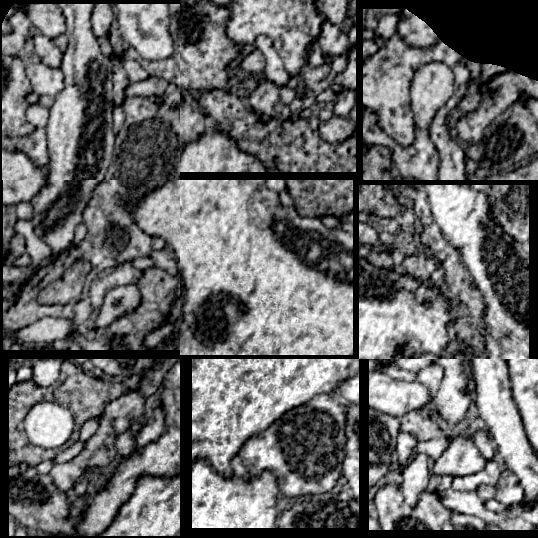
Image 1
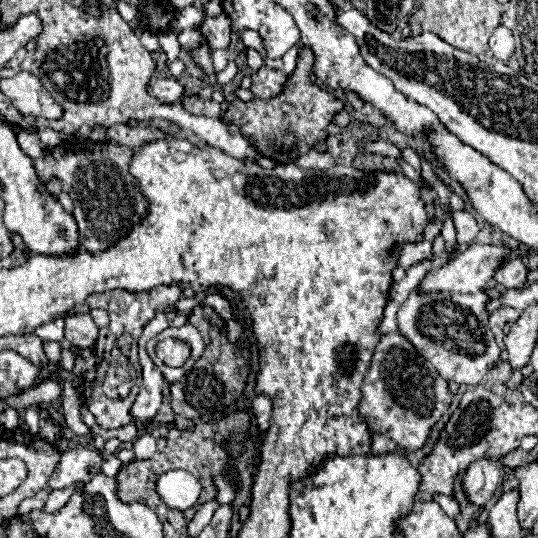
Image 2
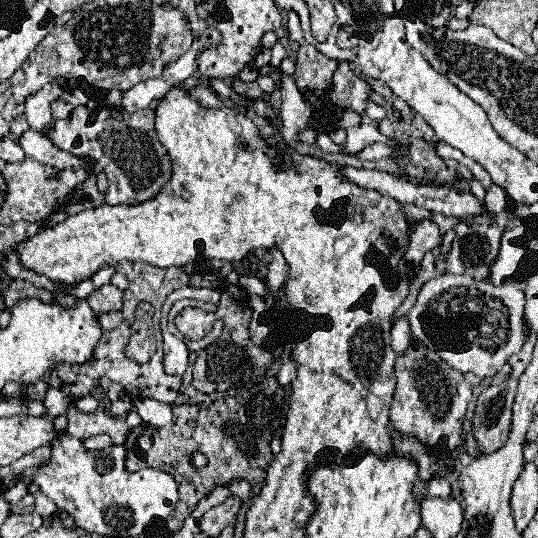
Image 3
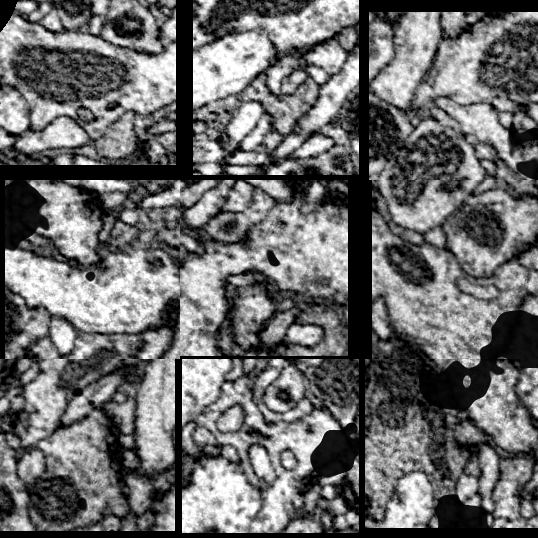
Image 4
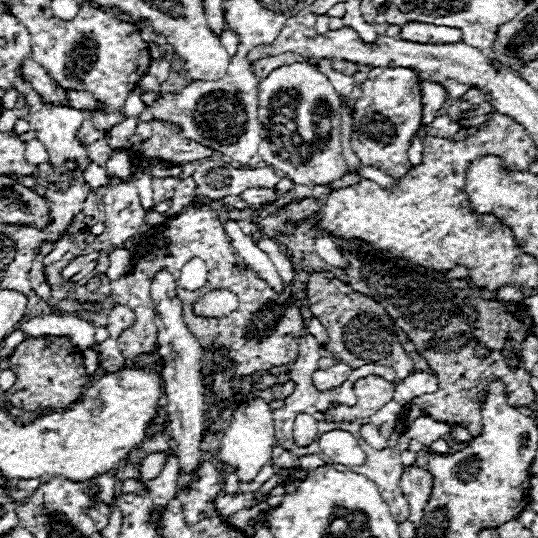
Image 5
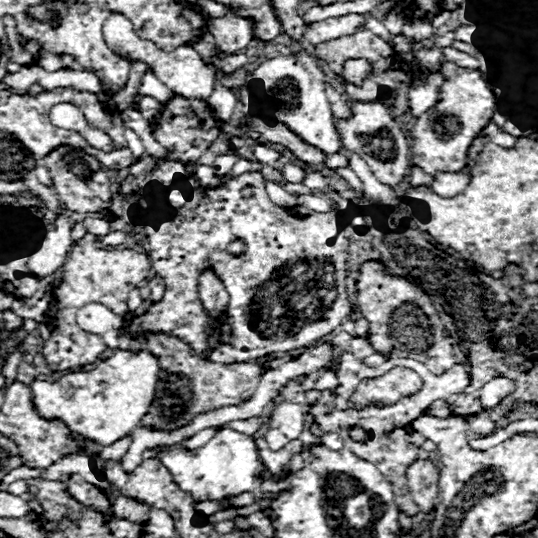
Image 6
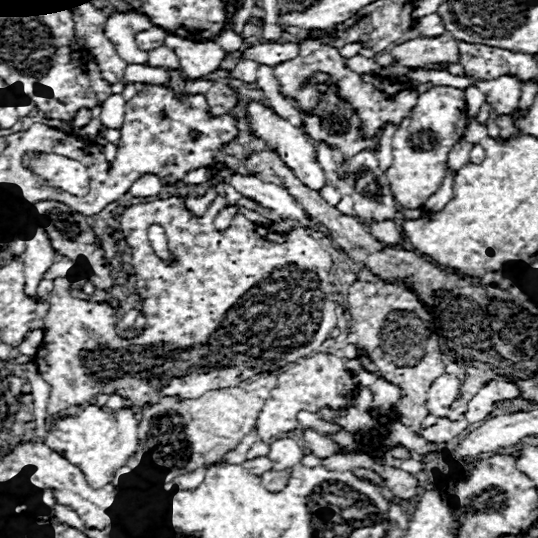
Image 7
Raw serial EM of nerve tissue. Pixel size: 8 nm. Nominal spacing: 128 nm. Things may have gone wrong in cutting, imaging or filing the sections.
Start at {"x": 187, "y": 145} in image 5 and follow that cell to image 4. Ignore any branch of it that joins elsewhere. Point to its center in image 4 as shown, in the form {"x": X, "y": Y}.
{"x": 285, "y": 111}

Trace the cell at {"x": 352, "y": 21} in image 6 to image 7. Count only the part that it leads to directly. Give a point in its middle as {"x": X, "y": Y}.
{"x": 271, "y": 54}

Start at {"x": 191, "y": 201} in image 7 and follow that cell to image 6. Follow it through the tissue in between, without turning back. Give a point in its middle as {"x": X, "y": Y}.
{"x": 205, "y": 175}

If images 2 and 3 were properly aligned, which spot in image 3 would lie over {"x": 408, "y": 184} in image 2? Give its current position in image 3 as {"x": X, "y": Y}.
{"x": 442, "y": 174}

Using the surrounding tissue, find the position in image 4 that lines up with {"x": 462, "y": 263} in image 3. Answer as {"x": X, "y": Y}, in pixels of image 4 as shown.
{"x": 376, "y": 146}

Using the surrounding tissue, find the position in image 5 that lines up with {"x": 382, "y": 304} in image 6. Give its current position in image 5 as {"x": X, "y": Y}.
{"x": 344, "y": 312}

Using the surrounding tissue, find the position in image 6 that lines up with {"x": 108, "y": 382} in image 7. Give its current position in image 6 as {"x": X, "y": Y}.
{"x": 121, "y": 342}

